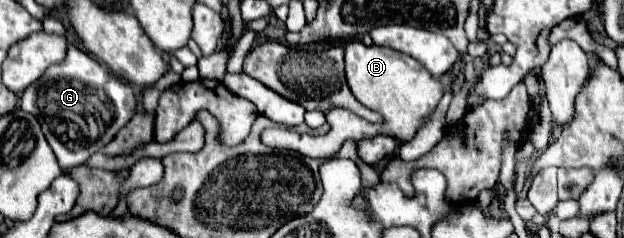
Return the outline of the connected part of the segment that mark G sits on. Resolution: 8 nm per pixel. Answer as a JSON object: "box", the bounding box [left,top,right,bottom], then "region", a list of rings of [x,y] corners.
{"box":[21,45,137,169],"region":[[[69,45],[61,65],[49,67],[41,79],[29,85],[21,97],[21,109],[33,113],[57,157],[61,169],[83,165],[87,157],[101,151],[135,115],[137,99],[127,81],[115,77],[85,51]]]}

